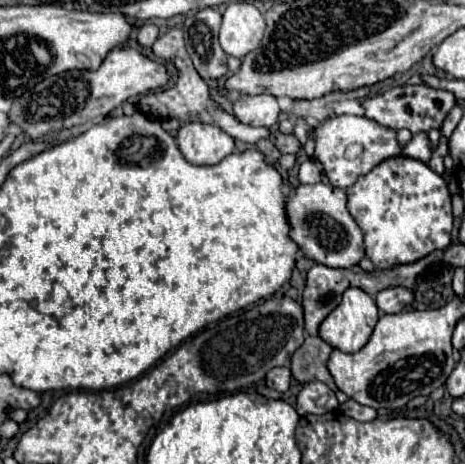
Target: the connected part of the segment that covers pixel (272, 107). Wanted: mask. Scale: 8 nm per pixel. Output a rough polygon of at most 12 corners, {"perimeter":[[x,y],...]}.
{"perimeter":[[271,94],[241,96],[233,116],[247,126],[273,126],[279,104]]}

